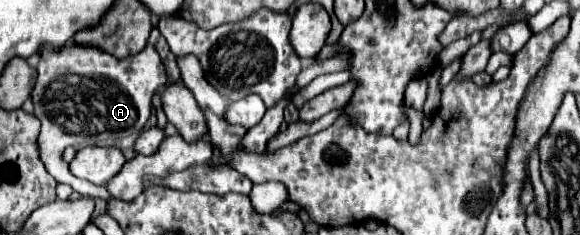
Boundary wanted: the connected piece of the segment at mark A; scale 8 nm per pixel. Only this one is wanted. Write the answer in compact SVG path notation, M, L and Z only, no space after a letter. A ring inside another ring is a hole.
M70 43L62 49L42 47L36 71L38 79L32 89L32 103L34 115L42 121L38 141L46 169L58 179L58 183L68 183L84 197L110 199L110 193L104 187L96 187L68 175L68 163L62 161L62 151L66 147L78 149L82 145L94 145L108 139L140 135L150 119L154 91L160 85L166 85L166 71L160 55L154 47L146 45L138 55L118 59L98 47Z

